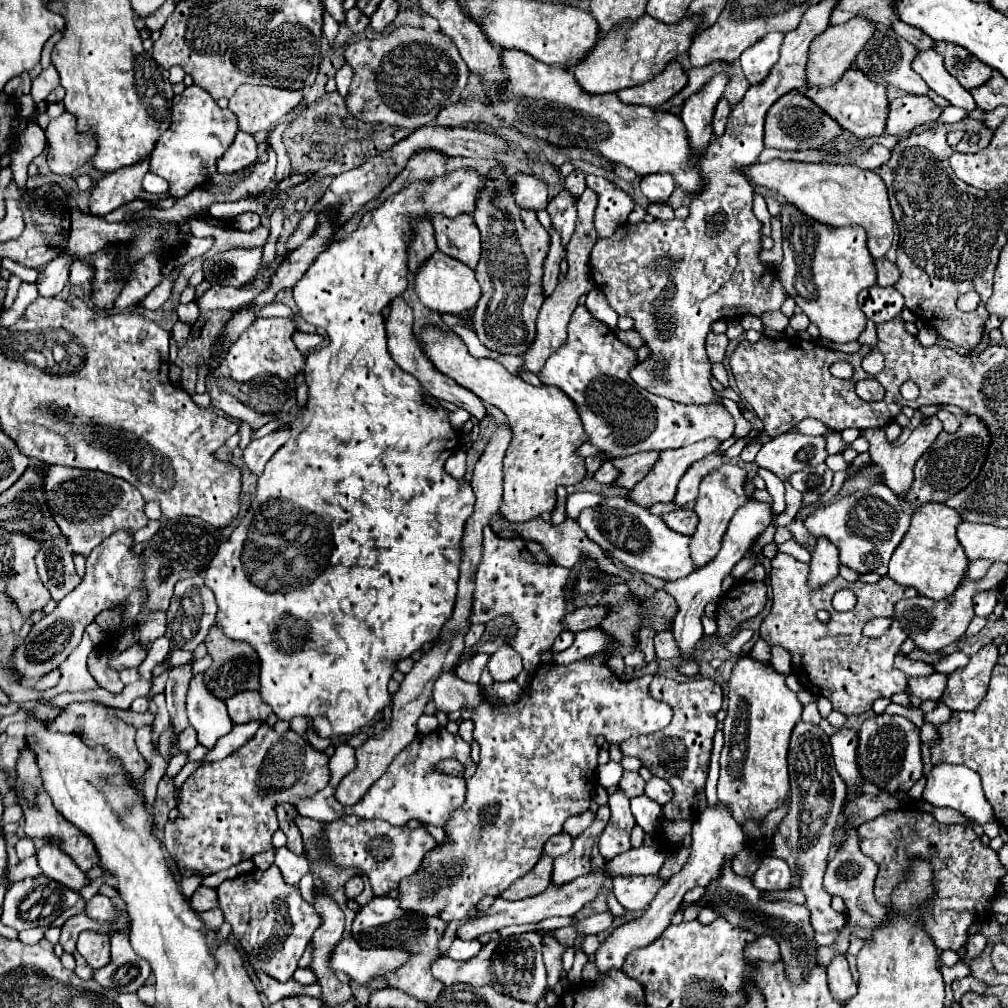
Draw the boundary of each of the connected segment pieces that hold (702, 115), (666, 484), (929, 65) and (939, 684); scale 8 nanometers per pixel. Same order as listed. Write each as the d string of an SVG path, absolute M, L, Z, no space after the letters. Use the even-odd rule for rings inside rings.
M716 74L708 84L704 84L704 90L698 90L690 98L686 98L682 108L682 120L688 130L688 138L692 144L692 150L696 154L702 152L710 144L712 138L712 116L718 100L724 94L724 88L728 86L730 76L728 74Z
M706 438L696 444L676 448L676 450L664 450L660 454L660 460L654 464L654 468L640 480L632 492L630 498L636 500L640 506L650 508L656 502L670 502L674 500L676 486L680 478L686 474L686 470L706 458L708 454L718 452L718 446L722 442L718 438Z
M930 48L930 50L922 50L918 52L918 56L912 60L912 70L916 74L922 76L922 80L932 88L936 90L936 94L944 96L952 106L960 106L964 108L966 112L972 112L976 108L976 102L974 98L970 96L968 90L964 90L956 78L952 78L948 74L948 70L944 68L944 62L942 62L942 54L936 50L936 48Z
M932 672L930 676L908 678L908 688L914 696L922 700L938 700L946 688L946 680L948 680L948 674Z

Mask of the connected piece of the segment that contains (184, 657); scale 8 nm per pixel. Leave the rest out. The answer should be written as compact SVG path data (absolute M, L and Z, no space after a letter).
M180 649L170 652L170 666L180 666L193 659L193 652Z

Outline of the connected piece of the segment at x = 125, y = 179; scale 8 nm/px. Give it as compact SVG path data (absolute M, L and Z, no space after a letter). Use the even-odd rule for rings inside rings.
M144 158L132 166L124 166L106 174L94 188L90 196L90 212L94 216L106 216L108 212L128 204L132 200L157 201L165 199L168 191L159 195L147 193L142 189L142 178L148 172L150 158Z

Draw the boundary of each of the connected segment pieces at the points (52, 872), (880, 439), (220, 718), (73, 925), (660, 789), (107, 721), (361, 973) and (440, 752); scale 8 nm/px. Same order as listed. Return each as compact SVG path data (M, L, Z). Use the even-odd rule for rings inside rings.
M52 842L36 850L36 860L42 874L56 882L64 882L64 886L72 886L72 890L80 890L88 884L88 876Z
M930 416L930 418L926 418L924 424L920 424L918 428L912 430L910 438L908 438L902 446L892 446L892 444L886 440L884 428L868 428L868 430L862 432L862 436L870 442L868 454L870 454L872 462L876 462L878 466L882 466L882 470L884 470L886 486L888 486L894 494L904 496L906 490L908 490L910 484L912 484L912 468L914 468L916 460L918 460L918 458L924 454L924 450L936 440L936 436L938 436L940 432L942 432L942 422L940 422L936 416Z
M204 674L192 678L186 704L190 724L198 732L198 742L206 748L214 748L214 744L232 730L234 722L226 712L226 704L206 688Z
M78 914L78 916L68 918L66 924L62 926L62 936L60 936L60 944L62 944L64 952L74 952L74 950L76 950L78 934L80 934L82 930L90 930L90 928L110 934L110 928L108 928L108 926L100 926L96 920L88 918L86 914Z
M652 776L646 782L646 796L658 804L666 804L672 798L672 788L668 786L668 782L664 782L662 778Z
M88 702L88 704L70 704L66 706L66 710L56 718L52 720L52 730L60 730L60 732L78 732L84 736L84 742L90 744L90 746L98 746L102 744L106 750L110 750L112 754L116 754L126 772L136 780L140 782L148 764L146 760L140 756L136 744L134 744L134 734L136 734L136 728L124 724L122 720L118 720L116 716L112 716L110 712L106 712L100 704L94 704L94 702Z
M344 936L332 950L330 966L332 970L346 972L354 982L366 984L372 978L384 976L388 970L396 970L406 958L408 954L404 954L404 950L362 948L352 936Z
M438 726L434 732L418 734L416 740L404 748L388 766L388 770L371 786L370 790L354 806L342 806L334 792L340 780L354 770L356 756L354 748L350 744L340 744L330 758L330 782L324 790L316 792L310 798L304 798L296 810L302 816L310 816L314 820L332 822L334 818L340 818L342 814L355 814L364 820L382 818L394 826L404 826L408 820L420 820L432 826L444 826L448 822L450 814L458 810L464 804L466 798L466 778L474 774L476 764L470 758L470 744L460 738L460 734L450 734L444 726ZM444 758L456 758L466 766L466 772L462 776L448 776L434 770L434 764L438 764Z

